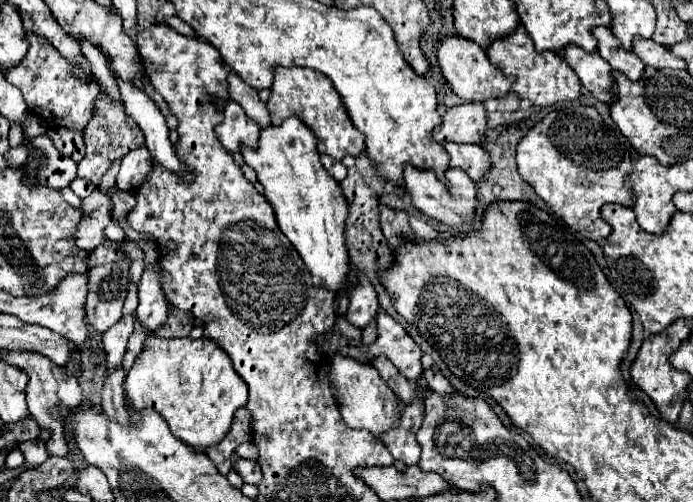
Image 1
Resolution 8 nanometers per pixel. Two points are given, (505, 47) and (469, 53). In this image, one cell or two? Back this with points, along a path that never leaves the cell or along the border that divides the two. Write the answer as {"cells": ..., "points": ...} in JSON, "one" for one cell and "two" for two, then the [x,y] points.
{"cells":"two","points":[[487,51],[487,55],[490,59],[490,62],[494,64],[496,68],[499,68],[507,77],[513,77],[514,81],[511,89],[512,93]]}

